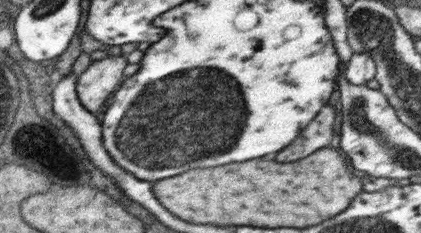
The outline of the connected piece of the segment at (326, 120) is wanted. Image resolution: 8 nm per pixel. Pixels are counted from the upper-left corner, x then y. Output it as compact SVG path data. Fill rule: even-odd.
M328 103L323 105L317 116L310 121L310 125L298 135L298 139L294 139L286 149L276 153L276 159L280 163L290 163L308 157L320 147L326 147L334 135L334 117L334 107Z

